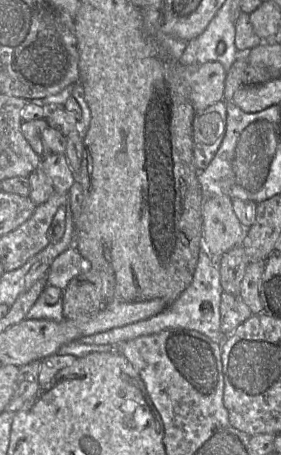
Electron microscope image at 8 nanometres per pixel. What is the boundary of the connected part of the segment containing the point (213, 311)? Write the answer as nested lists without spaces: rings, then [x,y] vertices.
[[[203,245],[199,252],[191,284],[161,313],[146,320],[81,337],[77,341],[64,344],[59,348],[57,353],[60,355],[70,354],[78,358],[92,352],[111,352],[117,345],[127,340],[175,328],[196,330],[209,337],[211,340],[222,343],[226,338],[221,331],[220,321],[220,301],[222,292],[223,289],[220,283],[220,272],[217,259],[214,258]]]

